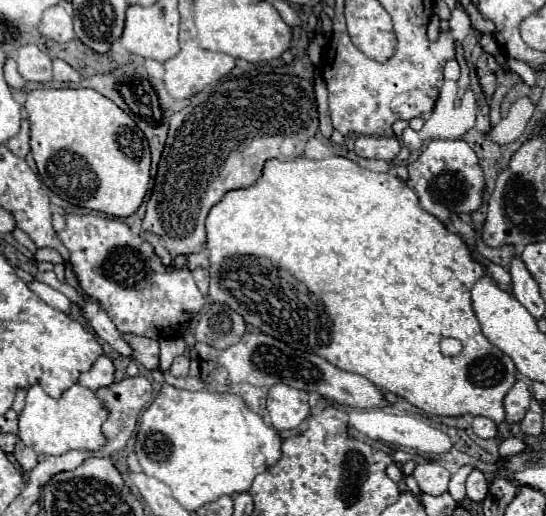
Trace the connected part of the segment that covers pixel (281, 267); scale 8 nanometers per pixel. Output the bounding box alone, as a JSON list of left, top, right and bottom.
[206,156,516,424]

